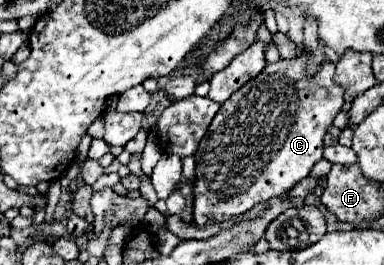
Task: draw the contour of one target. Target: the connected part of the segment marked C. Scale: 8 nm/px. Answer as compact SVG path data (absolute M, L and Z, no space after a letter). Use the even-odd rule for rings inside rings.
M300 52L296 58L266 64L254 80L236 90L220 106L194 154L198 178L194 184L194 222L198 226L204 226L208 220L220 222L242 214L258 202L292 190L322 158L324 136L344 104L344 88L334 82L334 62L330 60L324 60L316 74L308 74L308 56L308 52Z

